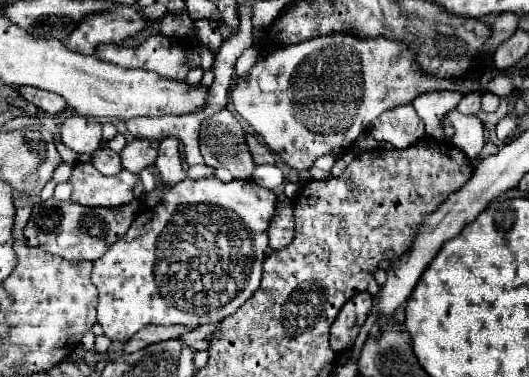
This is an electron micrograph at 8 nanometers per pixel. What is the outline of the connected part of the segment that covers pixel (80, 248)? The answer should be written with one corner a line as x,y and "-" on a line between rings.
38,202
32,208
30,220
24,228
28,246
42,248
48,254
56,254
64,260
98,260
104,252
116,244
136,218
138,204
124,204
118,208
88,208
76,202

